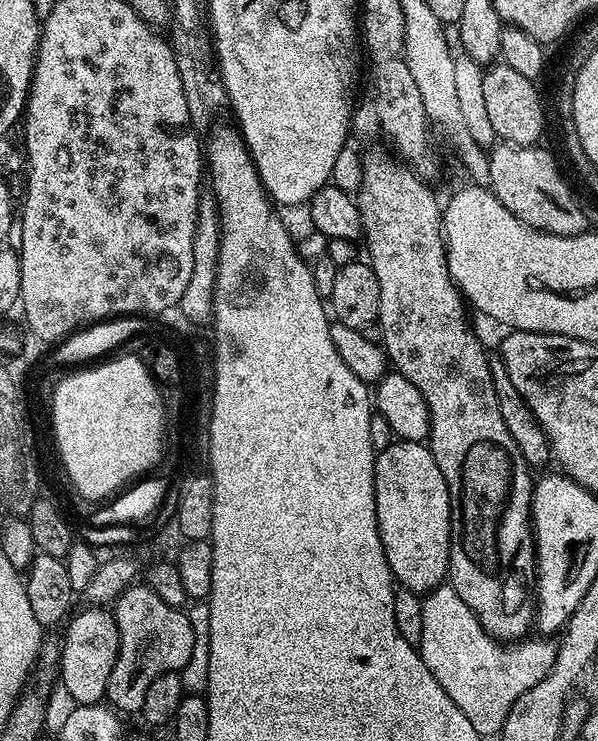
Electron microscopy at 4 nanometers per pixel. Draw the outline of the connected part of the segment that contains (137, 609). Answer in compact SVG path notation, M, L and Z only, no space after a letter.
M144 582L133 583L116 599L114 615L118 626L118 658L114 670L110 670L106 700L117 713L136 714L142 706L142 698L146 698L150 682L154 682L158 674L180 672L186 666L194 651L194 630L187 611L162 602Z

